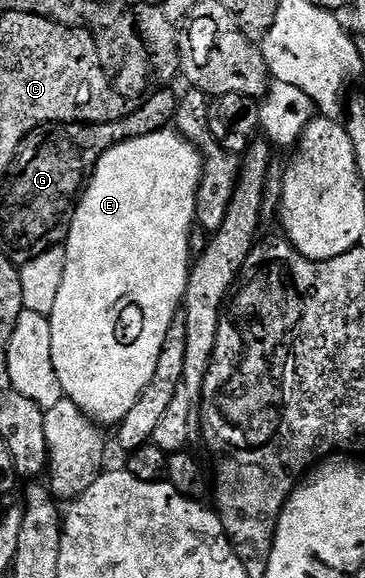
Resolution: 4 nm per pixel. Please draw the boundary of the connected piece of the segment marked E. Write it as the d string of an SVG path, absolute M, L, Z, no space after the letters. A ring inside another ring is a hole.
M166 130L147 134L143 138L135 138L107 150L103 158L99 158L97 168L87 181L87 187L80 197L77 212L73 215L73 225L69 227L68 237L63 245L65 249L65 269L63 270L63 286L59 286L59 295L55 298L55 310L49 315L51 326L51 362L55 362L55 374L59 378L64 399L75 402L79 410L98 426L116 426L123 418L127 418L131 406L147 390L147 382L155 374L155 362L159 362L159 350L163 350L163 338L167 338L167 330L173 319L179 315L189 281L191 257L189 255L189 235L197 219L197 191L201 181L201 156L197 147L187 142L175 130Z

